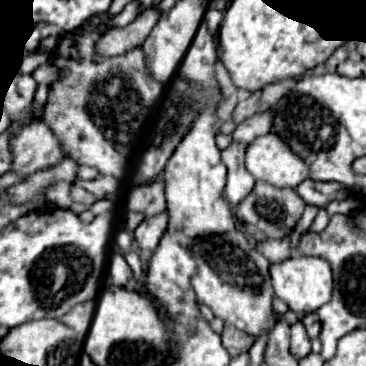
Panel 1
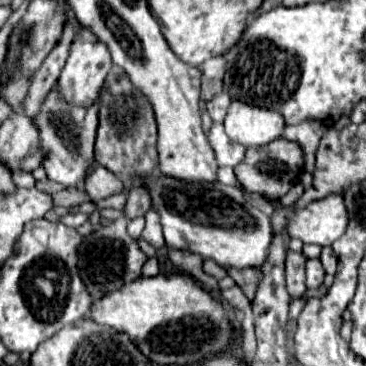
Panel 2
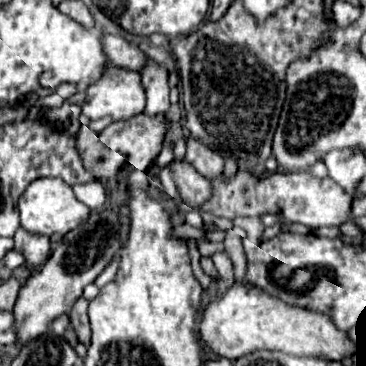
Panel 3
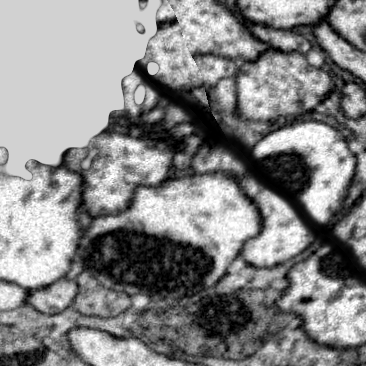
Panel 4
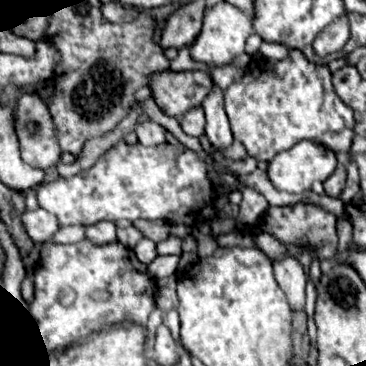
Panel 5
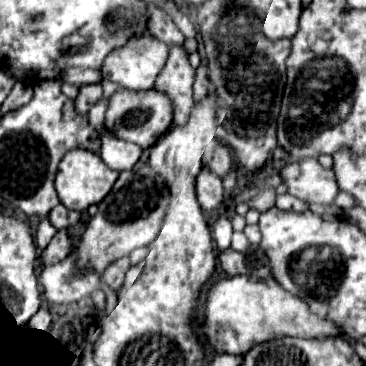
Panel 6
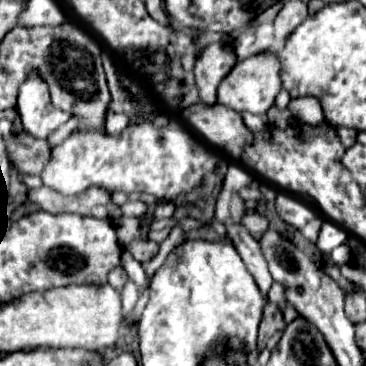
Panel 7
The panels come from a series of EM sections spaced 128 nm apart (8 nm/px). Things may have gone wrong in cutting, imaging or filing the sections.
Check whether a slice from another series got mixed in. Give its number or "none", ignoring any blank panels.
4

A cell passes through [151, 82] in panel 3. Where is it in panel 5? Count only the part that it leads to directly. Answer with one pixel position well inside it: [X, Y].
[182, 30]

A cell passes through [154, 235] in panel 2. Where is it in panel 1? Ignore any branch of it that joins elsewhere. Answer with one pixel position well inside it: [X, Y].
[148, 236]

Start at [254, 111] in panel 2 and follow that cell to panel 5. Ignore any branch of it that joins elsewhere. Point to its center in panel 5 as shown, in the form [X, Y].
[224, 37]

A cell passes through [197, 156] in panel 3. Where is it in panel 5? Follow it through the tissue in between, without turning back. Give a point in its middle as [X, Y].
[150, 133]

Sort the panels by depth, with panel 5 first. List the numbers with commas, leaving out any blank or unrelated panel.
5, 7, 3, 6, 1, 2

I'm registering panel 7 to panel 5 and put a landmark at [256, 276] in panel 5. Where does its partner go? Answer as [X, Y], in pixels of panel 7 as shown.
[231, 284]

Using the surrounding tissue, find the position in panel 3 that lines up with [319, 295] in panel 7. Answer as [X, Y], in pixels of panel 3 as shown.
[37, 298]

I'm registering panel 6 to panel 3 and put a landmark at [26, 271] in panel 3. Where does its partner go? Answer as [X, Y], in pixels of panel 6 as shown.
[64, 238]

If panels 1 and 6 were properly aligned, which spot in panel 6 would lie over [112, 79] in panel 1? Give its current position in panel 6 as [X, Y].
[332, 78]

